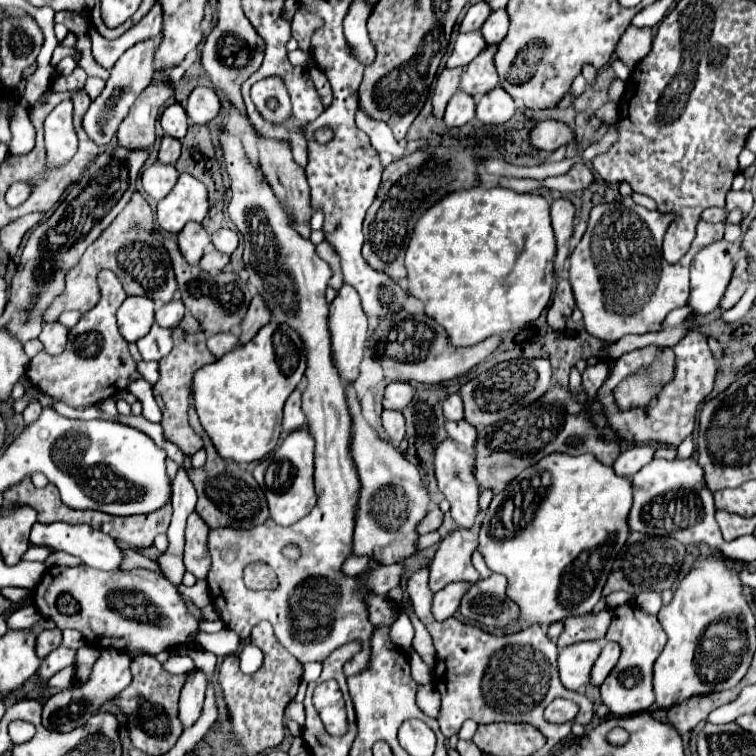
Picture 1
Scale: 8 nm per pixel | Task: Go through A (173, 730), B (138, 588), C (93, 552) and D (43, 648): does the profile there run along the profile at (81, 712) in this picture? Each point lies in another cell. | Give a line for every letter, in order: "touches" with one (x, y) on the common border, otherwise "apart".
A: touches (130, 683)
B: touches (114, 648)
C: apart
D: apart

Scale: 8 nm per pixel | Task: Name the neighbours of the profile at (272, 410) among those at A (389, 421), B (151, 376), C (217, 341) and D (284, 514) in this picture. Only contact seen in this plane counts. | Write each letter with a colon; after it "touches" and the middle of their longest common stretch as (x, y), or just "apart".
A: apart
B: apart
C: touches (226, 353)
D: touches (268, 453)

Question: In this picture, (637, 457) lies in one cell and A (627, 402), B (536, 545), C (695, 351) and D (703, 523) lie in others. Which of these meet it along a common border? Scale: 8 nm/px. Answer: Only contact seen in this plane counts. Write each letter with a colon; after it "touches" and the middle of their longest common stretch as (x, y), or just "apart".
A: apart
B: touches (619, 474)
C: touches (649, 442)
D: touches (642, 467)

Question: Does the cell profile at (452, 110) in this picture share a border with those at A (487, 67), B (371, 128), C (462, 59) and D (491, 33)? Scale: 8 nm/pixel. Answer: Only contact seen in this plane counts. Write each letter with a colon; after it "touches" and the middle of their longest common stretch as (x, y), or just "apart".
A: touches (468, 93)
B: apart
C: apart
D: apart

